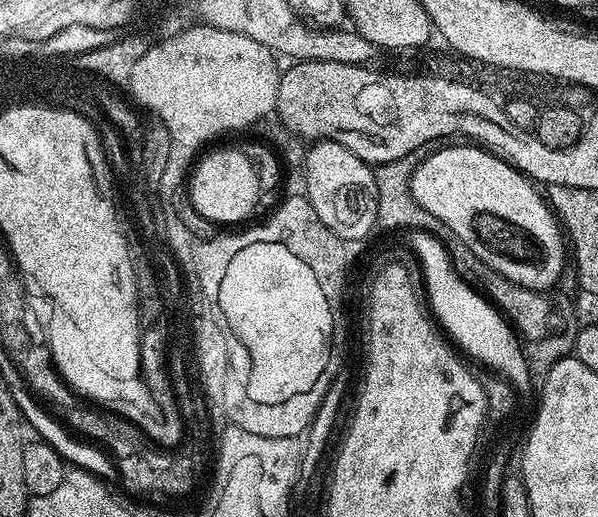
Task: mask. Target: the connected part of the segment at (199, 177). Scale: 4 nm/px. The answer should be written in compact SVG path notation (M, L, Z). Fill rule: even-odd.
M222 149L219 151L219 153L208 154L202 162L201 160L199 160L197 164L193 166L192 176L189 178L188 181L188 190L190 193L191 203L194 204L194 207L196 211L199 212L199 215L206 217L207 220L213 223L220 223L220 221L223 221L224 224L230 225L233 223L233 221L242 221L245 219L246 216L249 215L250 212L253 211L254 208L259 208L260 205L260 194L258 192L258 180L256 179L256 171L252 171L252 163L248 163L245 152L239 150L237 153L237 151L234 149Z

